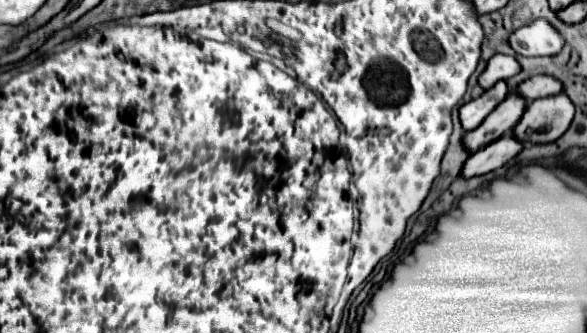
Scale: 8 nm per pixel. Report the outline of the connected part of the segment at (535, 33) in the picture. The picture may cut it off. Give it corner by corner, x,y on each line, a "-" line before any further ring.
546,18
522,26
510,38
510,46
522,56
556,56
564,44
564,36

